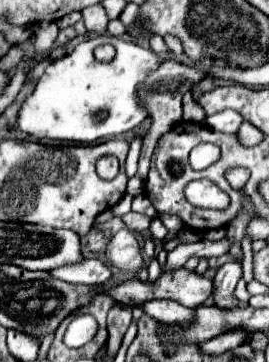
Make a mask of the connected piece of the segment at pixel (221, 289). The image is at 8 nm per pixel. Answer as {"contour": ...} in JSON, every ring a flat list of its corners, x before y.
{"contour":[[228,261,222,267,218,267,216,277,212,279,214,285,214,305,220,309,236,309,236,307,246,307,246,301,236,299,234,289,238,279,242,277,242,263,240,261]]}

